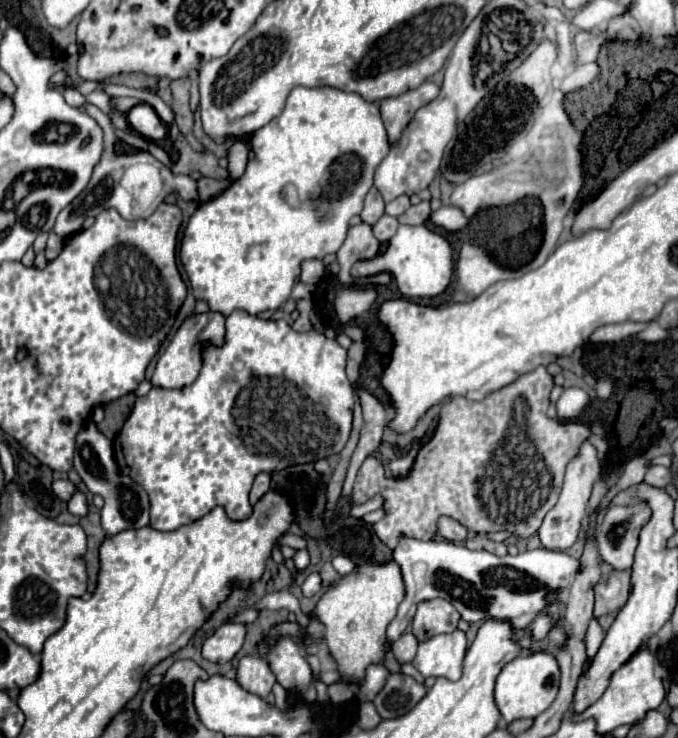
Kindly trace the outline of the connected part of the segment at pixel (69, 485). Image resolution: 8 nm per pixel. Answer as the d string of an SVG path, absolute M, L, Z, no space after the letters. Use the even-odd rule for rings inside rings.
M54 480L52 490L54 490L54 494L56 494L60 500L68 502L68 500L72 498L72 494L76 492L76 486L74 486L74 482L70 482L70 480Z

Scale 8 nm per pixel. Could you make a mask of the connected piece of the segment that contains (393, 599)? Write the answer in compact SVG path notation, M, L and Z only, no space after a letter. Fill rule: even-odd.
M392 560L386 564L358 566L350 576L340 578L316 604L316 618L326 626L324 638L332 658L338 664L344 682L362 684L366 668L384 658L386 628L394 620L398 604L404 598L400 566Z

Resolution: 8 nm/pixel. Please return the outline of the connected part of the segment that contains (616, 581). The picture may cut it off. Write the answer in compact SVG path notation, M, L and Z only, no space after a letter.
M604 568L602 576L608 580L602 580L596 588L596 618L618 612L626 604L630 592L630 572L614 572L612 568Z

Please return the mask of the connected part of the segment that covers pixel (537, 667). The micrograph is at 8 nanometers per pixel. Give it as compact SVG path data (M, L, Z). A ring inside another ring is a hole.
M532 652L508 662L496 680L496 704L506 722L518 718L534 718L542 714L556 698L560 686L560 666L552 652Z

